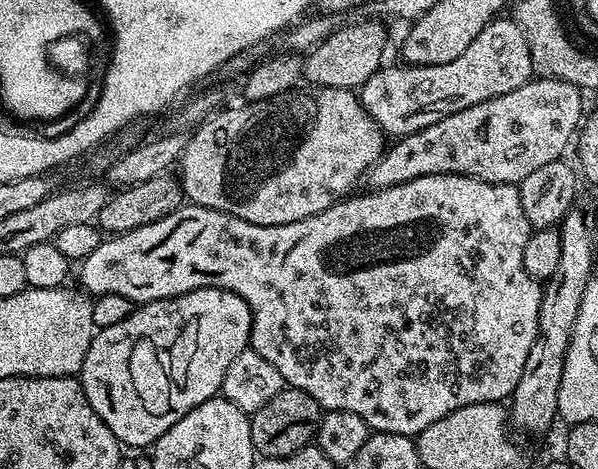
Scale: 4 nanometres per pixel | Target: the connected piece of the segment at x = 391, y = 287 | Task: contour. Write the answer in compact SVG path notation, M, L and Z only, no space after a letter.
M432 174L424 178L416 178L403 184L397 184L391 188L366 190L363 193L363 196L354 194L349 198L343 198L328 210L324 210L312 218L304 218L300 222L288 222L287 224L277 224L276 226L260 226L252 222L244 222L244 218L236 218L227 212L212 210L199 204L187 203L185 206L177 208L172 214L168 214L168 218L160 218L160 222L148 222L148 226L140 226L136 230L119 232L103 239L102 244L96 246L96 250L92 250L92 254L88 254L88 258L80 261L79 268L82 269L79 272L77 269L76 276L82 279L83 285L81 284L81 287L91 297L103 296L104 294L124 294L124 298L128 298L138 304L146 304L149 300L167 300L173 296L188 294L194 288L223 288L240 298L244 298L244 302L250 307L250 317L252 318L249 347L253 348L256 354L260 354L260 358L265 358L269 364L276 366L276 370L280 370L280 378L289 387L296 390L304 390L304 394L312 394L312 398L316 398L316 402L325 411L348 410L348 414L360 414L360 418L364 418L366 425L374 432L391 432L392 434L404 434L414 438L417 437L419 432L423 432L425 428L432 426L432 422L440 422L440 418L452 414L452 410L460 410L460 406L472 406L480 402L496 404L513 396L516 382L520 382L520 374L524 370L524 358L528 358L528 350L532 350L532 342L538 333L538 311L540 310L540 298L542 297L542 284L530 277L524 270L524 242L528 242L532 227L528 222L528 218L525 217L524 209L520 204L520 194L517 187L512 184L480 182L480 178L468 178L467 176L457 176L456 174Z

